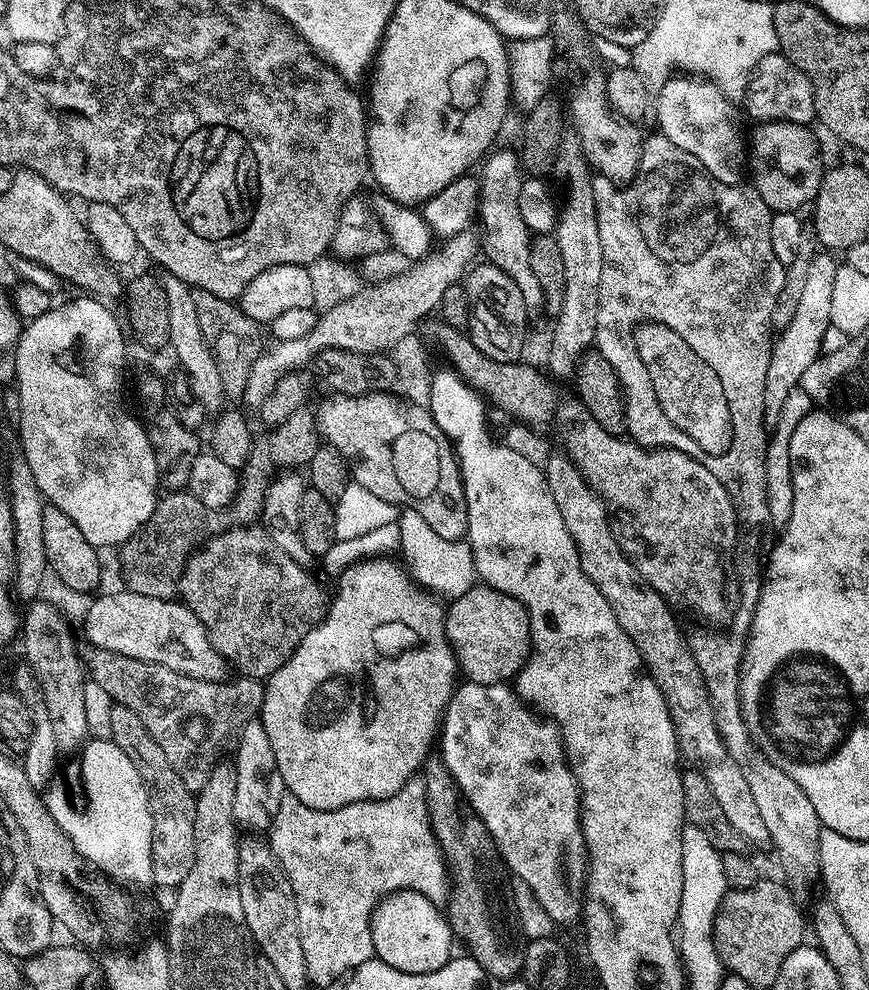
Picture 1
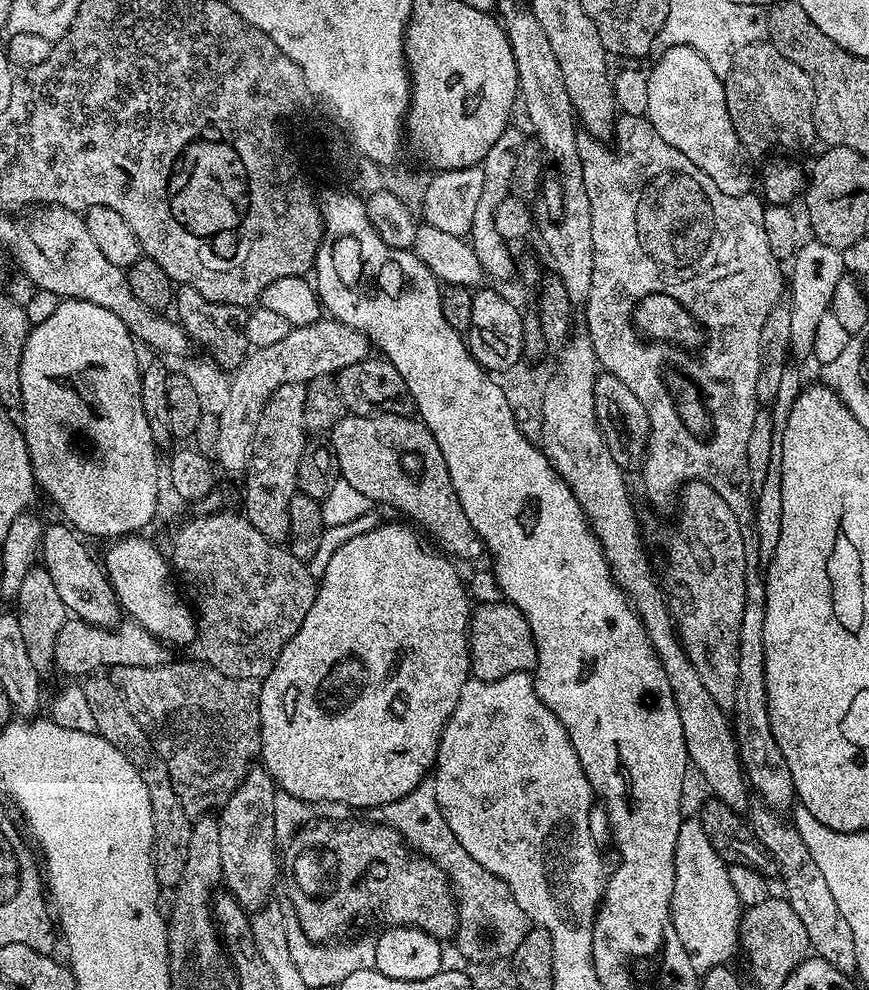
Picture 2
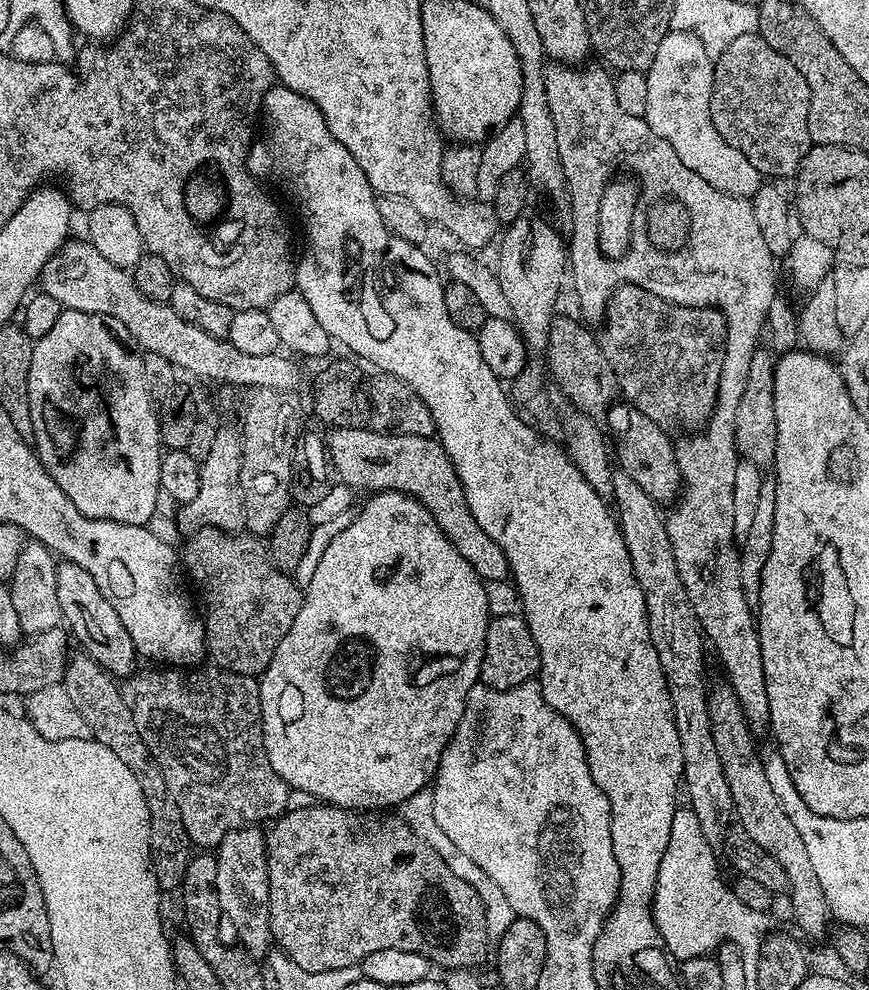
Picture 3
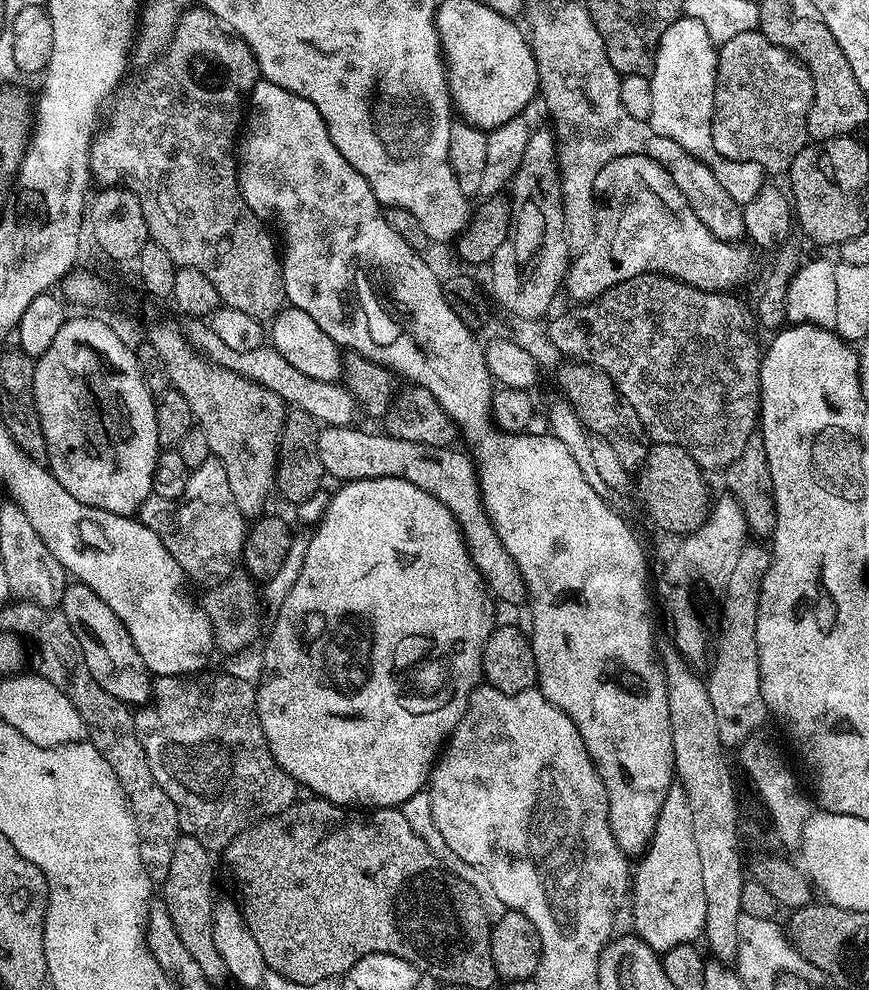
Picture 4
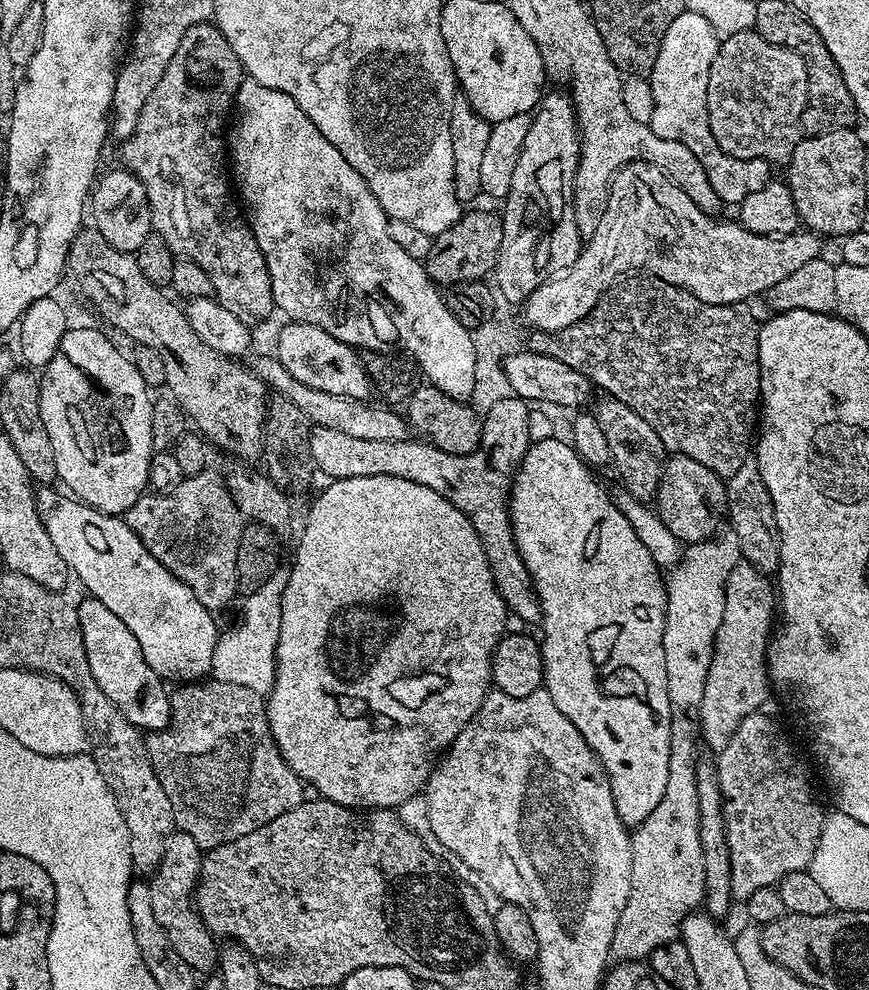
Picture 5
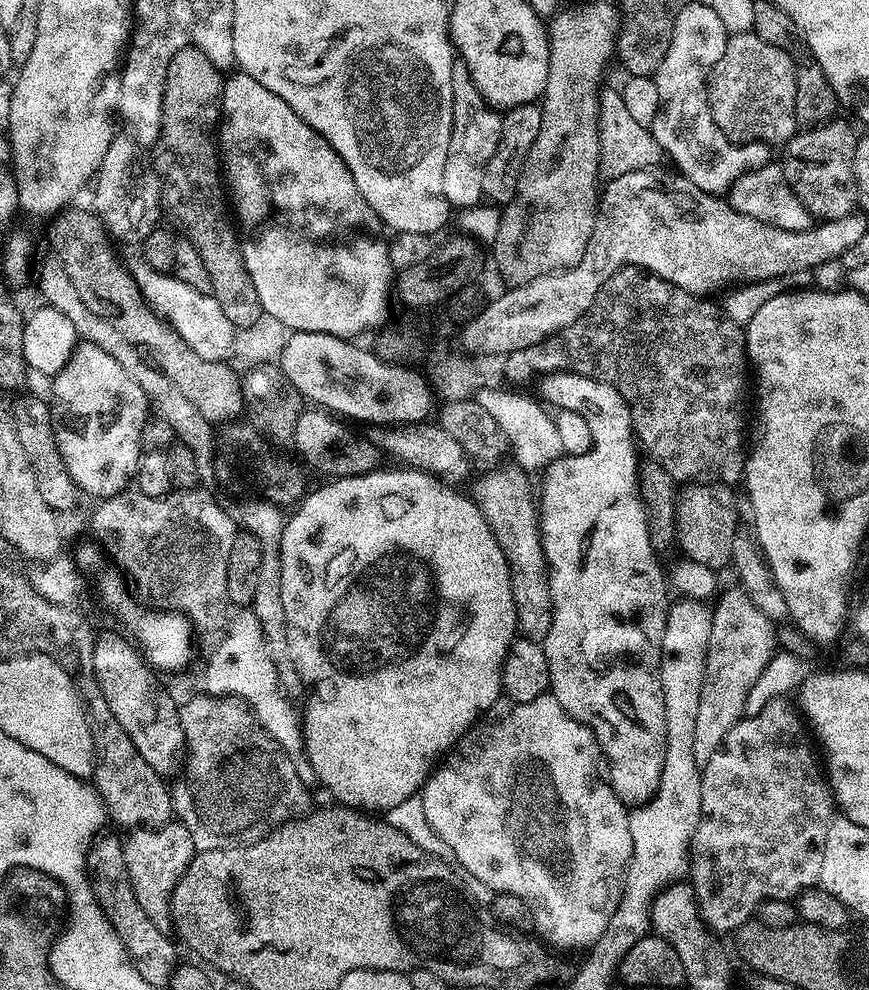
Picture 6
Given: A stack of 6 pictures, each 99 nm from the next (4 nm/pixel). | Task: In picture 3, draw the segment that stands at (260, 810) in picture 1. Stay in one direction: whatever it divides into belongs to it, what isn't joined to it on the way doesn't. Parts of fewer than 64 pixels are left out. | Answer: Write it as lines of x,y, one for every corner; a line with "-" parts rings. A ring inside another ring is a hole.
247,826
228,832
214,849
219,931
225,937
233,936
236,939
233,941
253,958
266,955
268,944
270,948
273,943
268,921
268,845
265,833
259,830
259,827

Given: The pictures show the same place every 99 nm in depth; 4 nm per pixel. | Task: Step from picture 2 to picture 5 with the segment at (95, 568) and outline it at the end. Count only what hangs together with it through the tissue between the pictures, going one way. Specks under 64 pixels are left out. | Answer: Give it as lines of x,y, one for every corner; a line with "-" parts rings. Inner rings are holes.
84,598
76,604
78,626
82,630
82,642
86,642
86,662
90,662
90,671
94,674
94,682
102,686
102,694
122,710
122,714
135,728
151,734
160,731
168,724
172,715
172,701
169,689
162,677
150,670
146,658
142,658
142,646
138,646
138,638
130,634
126,622
113,614
102,602

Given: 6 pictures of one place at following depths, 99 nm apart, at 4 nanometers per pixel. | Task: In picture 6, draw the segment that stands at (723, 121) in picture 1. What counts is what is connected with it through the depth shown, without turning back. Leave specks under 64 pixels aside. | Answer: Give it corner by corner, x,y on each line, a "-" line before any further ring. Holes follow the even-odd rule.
689,2
676,16
668,49
662,58
660,69
654,73
660,105
658,114
650,125
652,137
658,142
661,153
665,157
670,156
673,162
680,167
677,168
679,175
694,182
694,186
698,186
698,190
713,194
727,193
732,184
738,182
744,174
766,166
773,159
773,149
769,145
732,143
726,138
726,134
722,134
722,130
718,130
712,117
712,111
708,105
708,75
711,74
718,58
722,58
722,50
726,50
729,35
726,26
722,26
722,22
718,19
718,14
714,14
714,10
710,10
698,2

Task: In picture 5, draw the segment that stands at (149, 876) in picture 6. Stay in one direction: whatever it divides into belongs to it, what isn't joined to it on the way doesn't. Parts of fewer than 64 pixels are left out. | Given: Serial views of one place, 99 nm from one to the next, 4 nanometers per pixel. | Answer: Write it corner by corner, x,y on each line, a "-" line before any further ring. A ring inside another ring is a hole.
177,831
168,841
159,868
151,873
148,889
154,918
158,918
158,926
162,926
166,938
170,938
170,946
178,950
178,958
189,964
193,972
208,974
217,967
218,944
212,931
206,927
204,919
194,907
196,883
200,880
201,859
202,849
198,842
194,842
190,834

